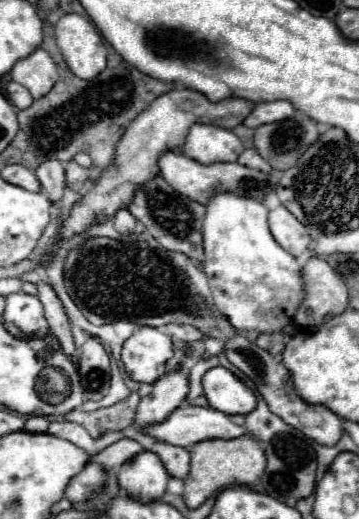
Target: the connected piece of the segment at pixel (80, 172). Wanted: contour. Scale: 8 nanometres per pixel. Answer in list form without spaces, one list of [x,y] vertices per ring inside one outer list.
[[[69,161],[69,163],[65,163],[65,177],[67,177],[67,187],[71,191],[79,193],[85,187],[85,183],[89,181],[89,169],[83,169],[75,161]]]

